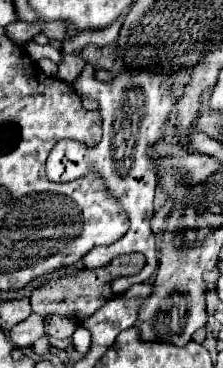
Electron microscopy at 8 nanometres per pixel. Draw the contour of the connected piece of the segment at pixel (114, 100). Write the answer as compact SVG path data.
M86 64L84 72L70 84L74 86L74 92L80 98L94 98L98 102L98 112L104 118L104 134L102 140L94 148L86 148L86 144L76 142L76 140L60 140L46 162L46 176L52 182L62 182L62 180L76 180L86 176L86 172L98 172L102 176L106 188L110 190L112 196L116 196L118 204L122 204L122 210L128 216L128 232L122 236L122 240L116 240L110 246L98 246L90 250L84 256L84 266L86 268L100 268L110 264L112 258L120 254L130 254L130 252L140 252L146 258L146 266L142 268L140 274L136 276L124 276L116 278L116 292L126 292L132 284L146 282L152 278L152 274L158 270L158 252L154 244L154 234L150 228L154 208L154 190L156 190L156 174L152 172L152 164L148 160L148 146L156 140L162 138L162 126L174 106L174 94L168 90L170 78L168 76L154 76L150 72L124 72L116 76L112 84L100 82L94 76L94 68Z

